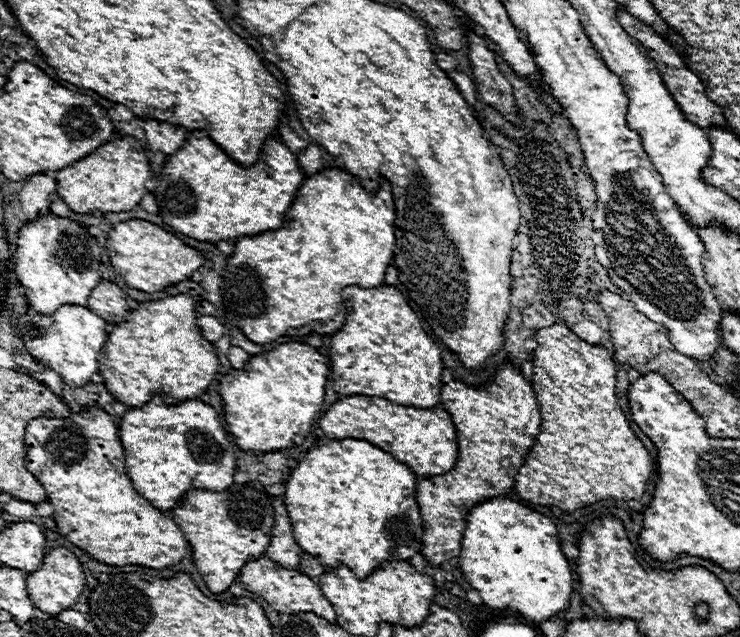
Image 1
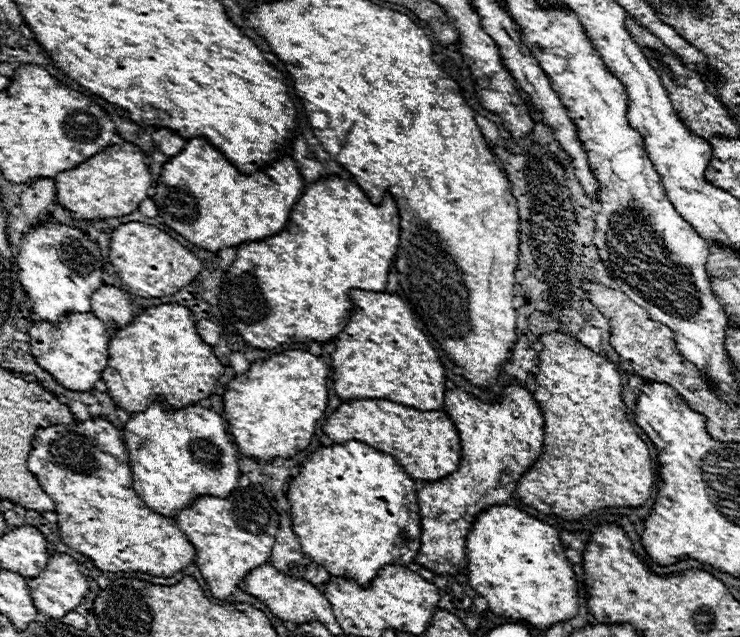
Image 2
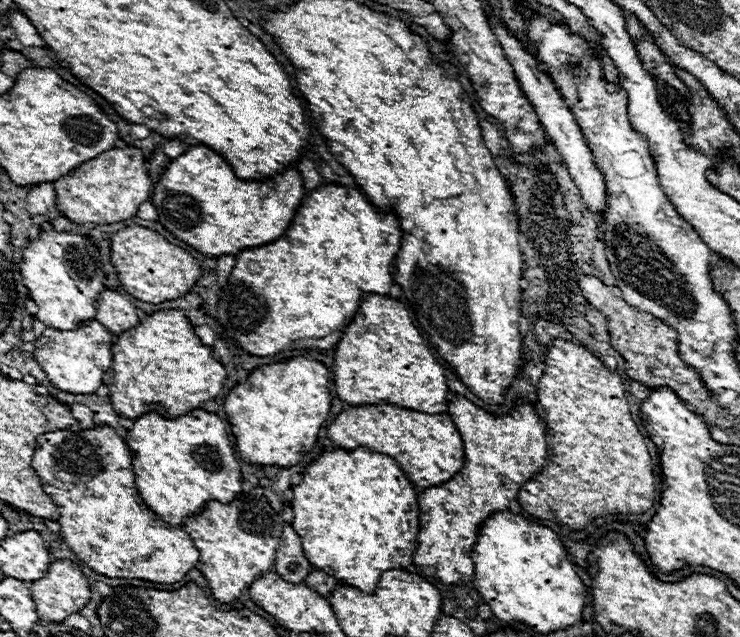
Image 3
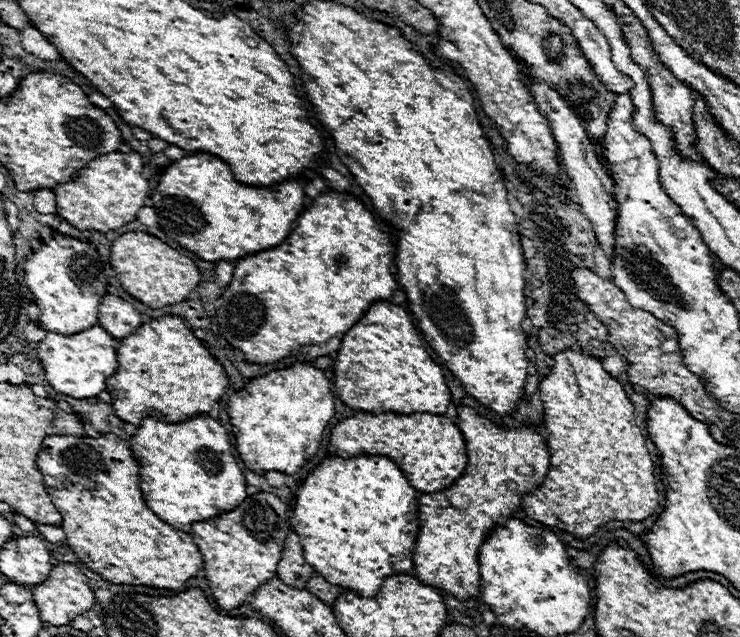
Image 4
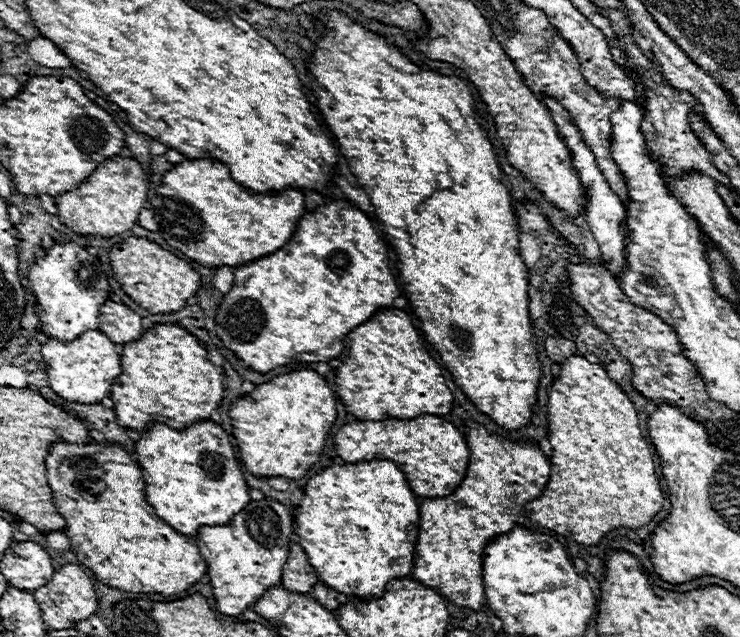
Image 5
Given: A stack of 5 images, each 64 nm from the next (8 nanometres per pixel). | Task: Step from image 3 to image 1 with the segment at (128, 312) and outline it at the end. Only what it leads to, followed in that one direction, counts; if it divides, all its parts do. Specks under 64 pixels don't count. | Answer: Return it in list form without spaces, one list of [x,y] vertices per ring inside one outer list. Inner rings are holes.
[[[104,278],[98,282],[98,286],[88,296],[88,308],[112,324],[124,320],[126,310],[130,310],[124,290]]]

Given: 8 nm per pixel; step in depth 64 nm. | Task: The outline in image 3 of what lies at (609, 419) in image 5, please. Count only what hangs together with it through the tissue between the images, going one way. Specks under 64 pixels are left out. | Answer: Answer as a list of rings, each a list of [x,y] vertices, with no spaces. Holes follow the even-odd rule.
[[[554,338],[548,344],[544,356],[544,374],[538,380],[536,394],[544,410],[550,460],[532,480],[520,488],[520,506],[536,518],[568,524],[570,528],[584,528],[592,518],[600,514],[646,512],[654,504],[652,460],[644,438],[630,416],[630,408],[624,396],[624,380],[620,374],[608,370],[590,350],[574,344],[572,340]]]

